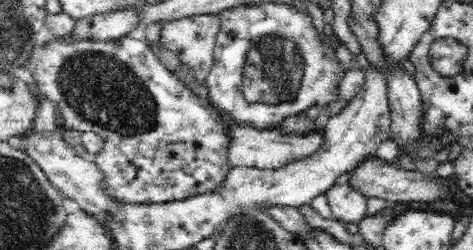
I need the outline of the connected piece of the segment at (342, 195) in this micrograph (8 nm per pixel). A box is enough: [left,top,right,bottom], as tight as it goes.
[326,183,367,225]

